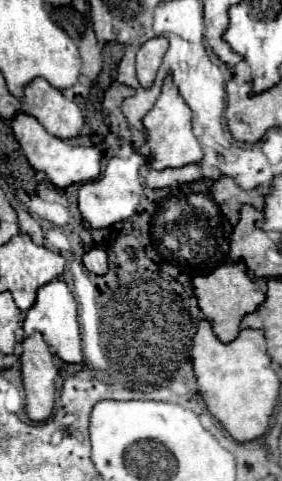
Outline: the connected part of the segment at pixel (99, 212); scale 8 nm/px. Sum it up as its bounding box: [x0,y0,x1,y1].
[79,154,145,228]

